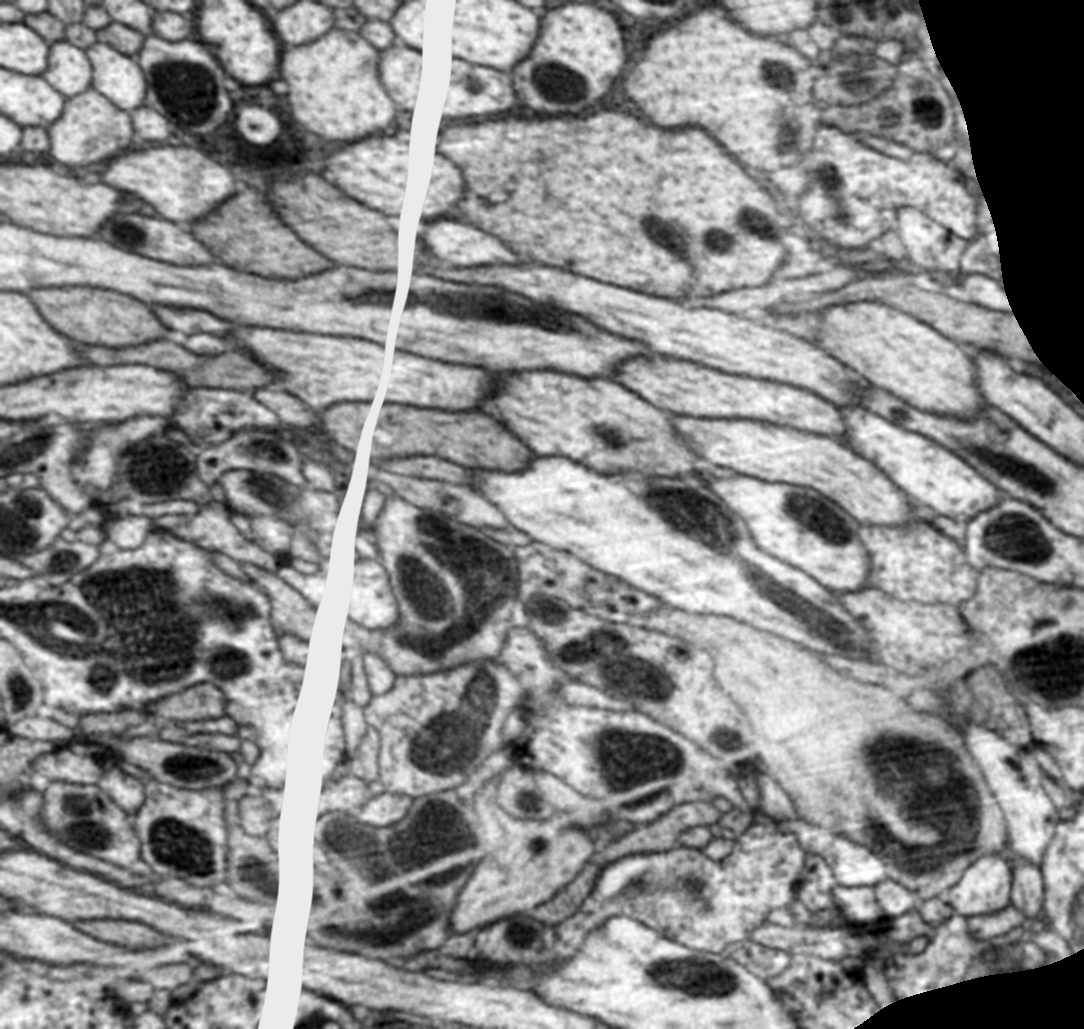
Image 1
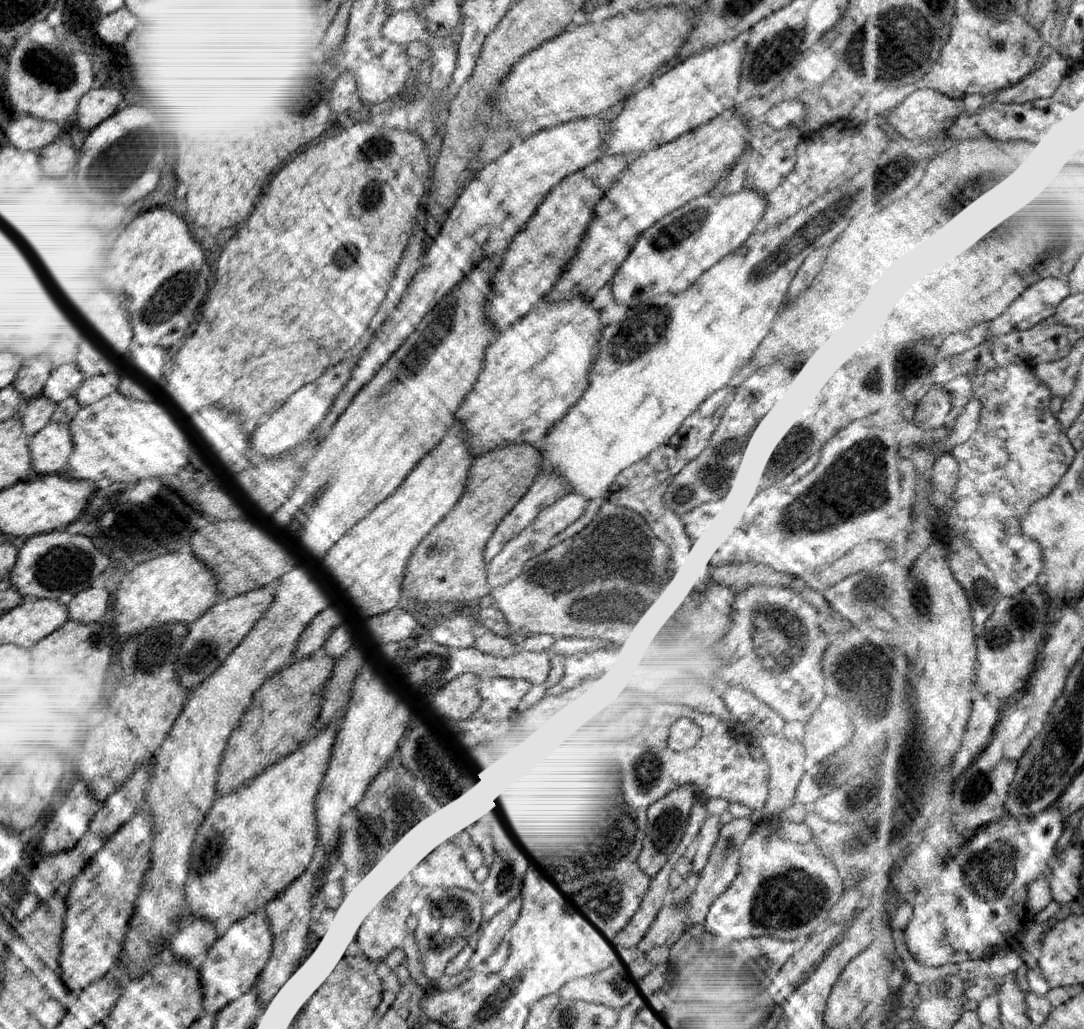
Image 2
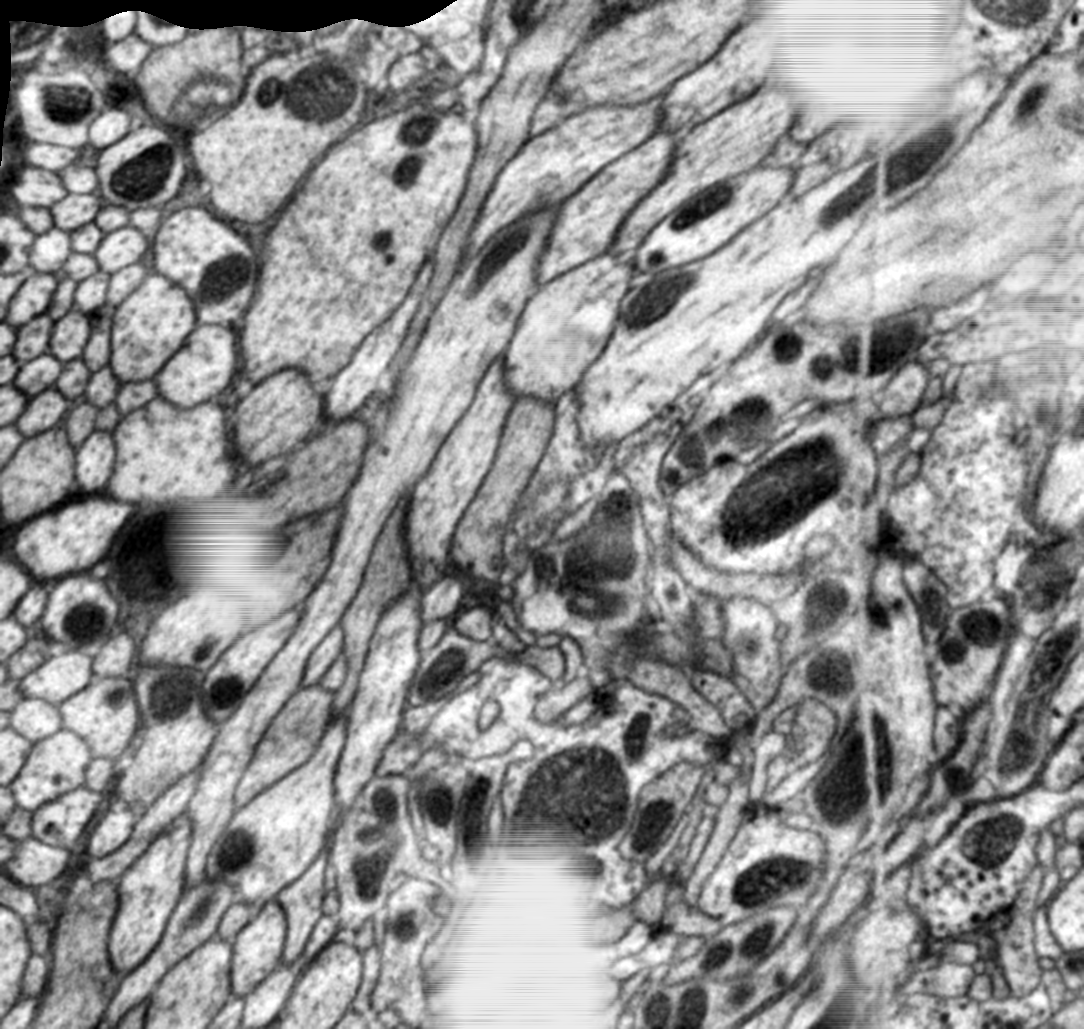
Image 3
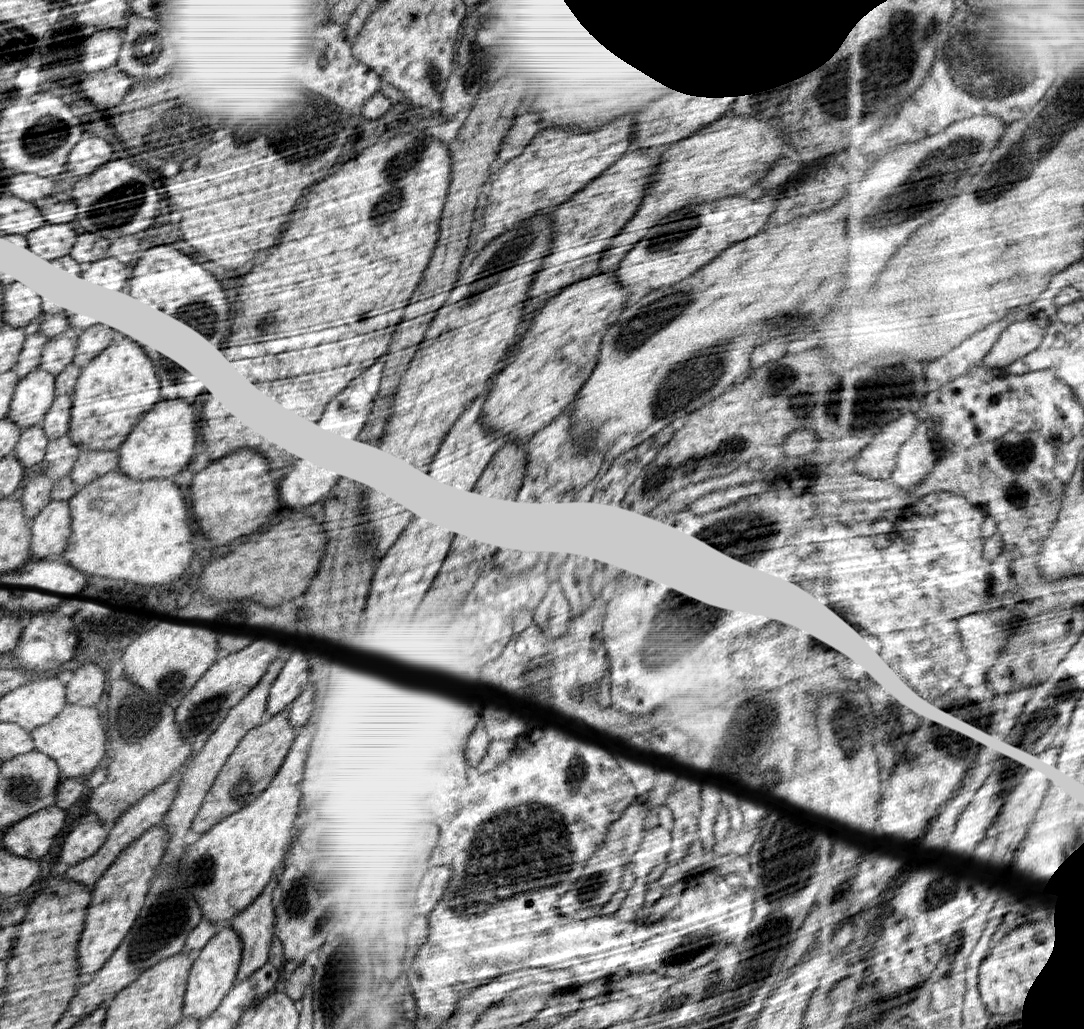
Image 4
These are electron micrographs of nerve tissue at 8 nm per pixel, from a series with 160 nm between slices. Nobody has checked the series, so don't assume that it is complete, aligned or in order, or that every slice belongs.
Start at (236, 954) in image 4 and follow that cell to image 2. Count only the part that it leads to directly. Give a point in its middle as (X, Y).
(231, 968)

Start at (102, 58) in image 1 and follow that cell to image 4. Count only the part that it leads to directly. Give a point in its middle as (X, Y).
(34, 705)

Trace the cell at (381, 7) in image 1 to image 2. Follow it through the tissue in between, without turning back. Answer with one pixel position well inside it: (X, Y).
(64, 382)

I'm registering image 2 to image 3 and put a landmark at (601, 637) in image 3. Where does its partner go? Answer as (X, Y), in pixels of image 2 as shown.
(596, 634)

